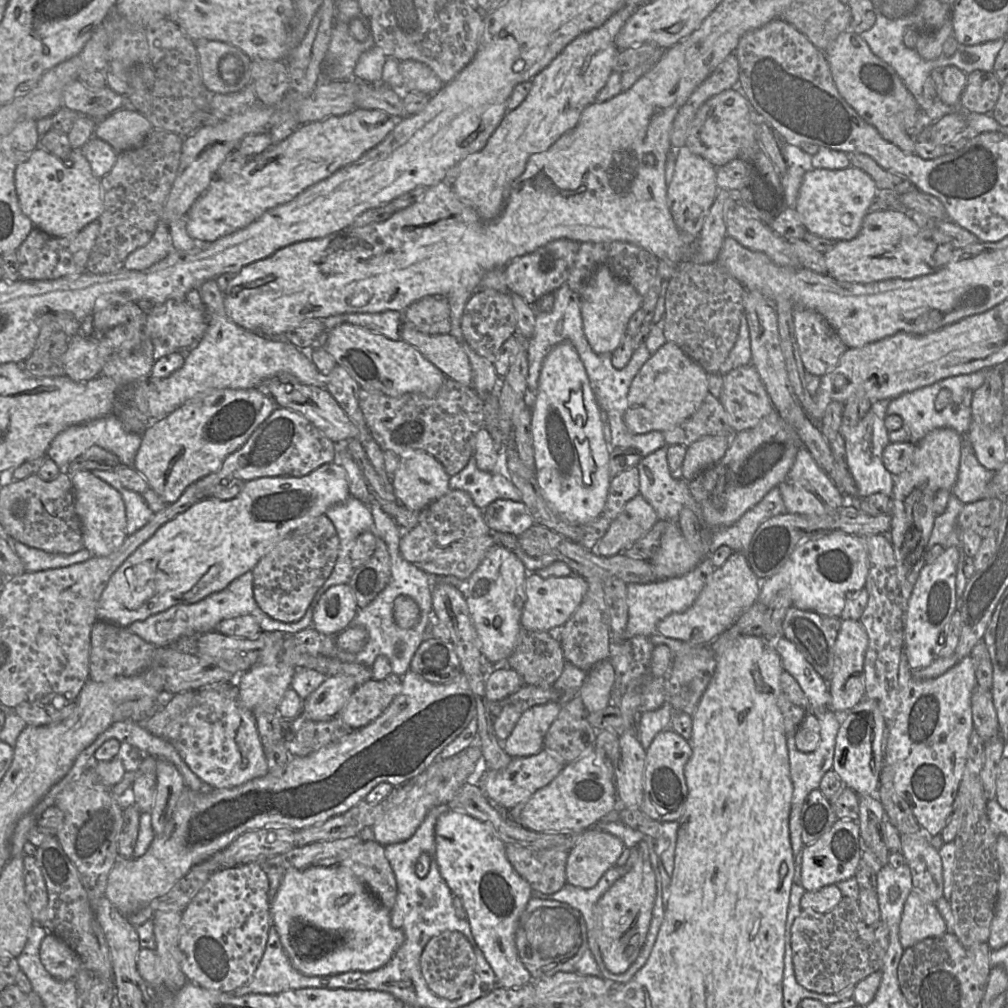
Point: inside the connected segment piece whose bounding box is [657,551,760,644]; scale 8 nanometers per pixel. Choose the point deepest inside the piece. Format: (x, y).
(733, 588)

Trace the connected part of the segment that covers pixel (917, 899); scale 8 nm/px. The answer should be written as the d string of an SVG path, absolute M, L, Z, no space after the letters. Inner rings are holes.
M916 891L907 896L899 925L899 940L904 949L947 931L935 904L924 901Z

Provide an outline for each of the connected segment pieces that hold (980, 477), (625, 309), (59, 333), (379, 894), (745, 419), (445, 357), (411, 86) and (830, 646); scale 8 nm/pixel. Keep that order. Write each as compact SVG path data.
M961 435L961 458L958 478L951 489L951 494L964 504L992 497L991 495L986 495L986 487L992 479L993 472L979 463L973 448L967 445L966 435Z
M598 266L580 293L585 336L596 353L612 353L626 334L631 316L642 308L644 296L629 283L617 279L606 266Z
M57 312L38 318L39 336L31 355L22 363L25 372L36 378L65 376L63 356L69 338L58 323Z
M375 841L362 842L338 866L349 869L384 908L389 911L393 909L397 883L385 857L384 846Z
M752 365L738 367L724 376L719 399L729 415L730 424L735 432L753 429L763 418L776 411L758 371Z
M403 323L401 339L414 346L447 378L462 385L473 386L469 358L458 340L450 333L429 335L418 331L410 324Z
M399 61L399 72L409 91L432 96L444 86L444 83L431 68L418 61Z
M795 606L788 609L782 624L783 637L795 644L828 684L840 627L839 617L824 616Z

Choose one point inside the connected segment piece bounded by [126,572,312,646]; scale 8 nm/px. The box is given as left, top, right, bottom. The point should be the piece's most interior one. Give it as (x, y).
(166, 628)

